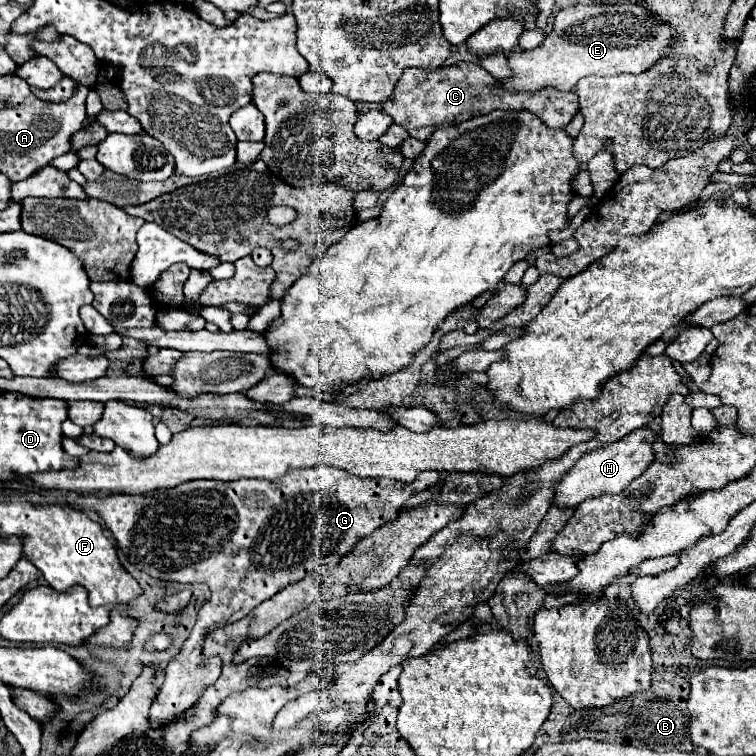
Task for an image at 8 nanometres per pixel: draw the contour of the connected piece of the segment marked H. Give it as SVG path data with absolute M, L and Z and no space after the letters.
M648 426L638 428L636 432L630 432L622 440L616 440L608 446L602 446L598 450L586 452L572 468L570 472L562 478L560 484L556 484L556 494L554 502L558 506L578 506L580 502L588 498L596 498L600 494L618 494L622 492L634 478L638 478L648 464L654 460L654 442L656 442L656 432L652 432Z

